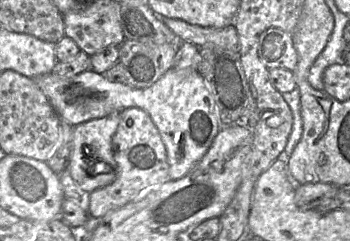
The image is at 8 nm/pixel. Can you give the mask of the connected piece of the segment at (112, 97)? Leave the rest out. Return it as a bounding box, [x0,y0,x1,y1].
[33,70,222,179]

